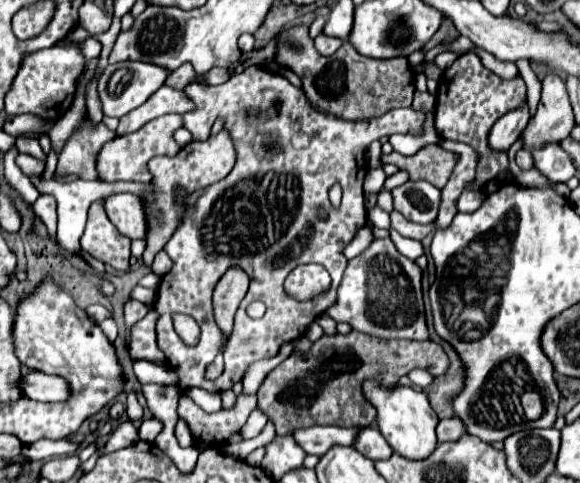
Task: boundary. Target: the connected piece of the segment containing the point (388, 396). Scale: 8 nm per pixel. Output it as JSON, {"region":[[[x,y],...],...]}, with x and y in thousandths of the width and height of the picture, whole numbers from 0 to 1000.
{"region":[[[631,785],[624,789],[624,818],[648,847],[652,892],[662,901],[662,909],[683,938],[690,938],[700,950],[721,954],[738,946],[745,930],[752,930],[755,909],[748,888],[755,880],[755,863],[728,810],[714,810],[710,801],[697,797],[676,797],[672,805],[666,805],[648,785]]]}

